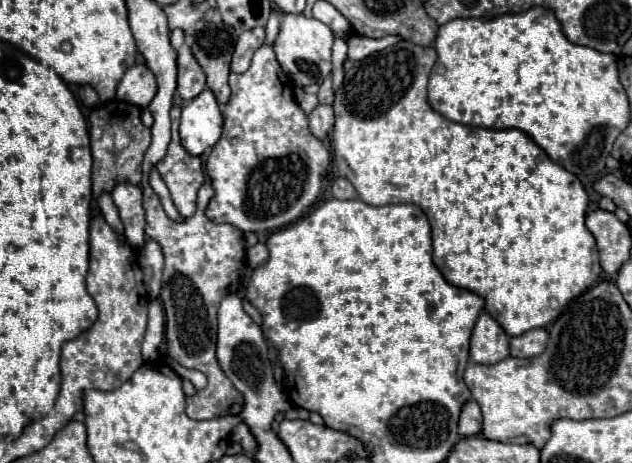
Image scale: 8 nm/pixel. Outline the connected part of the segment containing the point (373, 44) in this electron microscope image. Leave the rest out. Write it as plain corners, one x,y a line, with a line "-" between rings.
352,35
348,37
348,56
347,59
361,61
364,57
368,57
370,53
376,53
384,47
394,45
396,41
400,41
400,37
382,37
382,39
370,39
370,37
360,37
360,35

